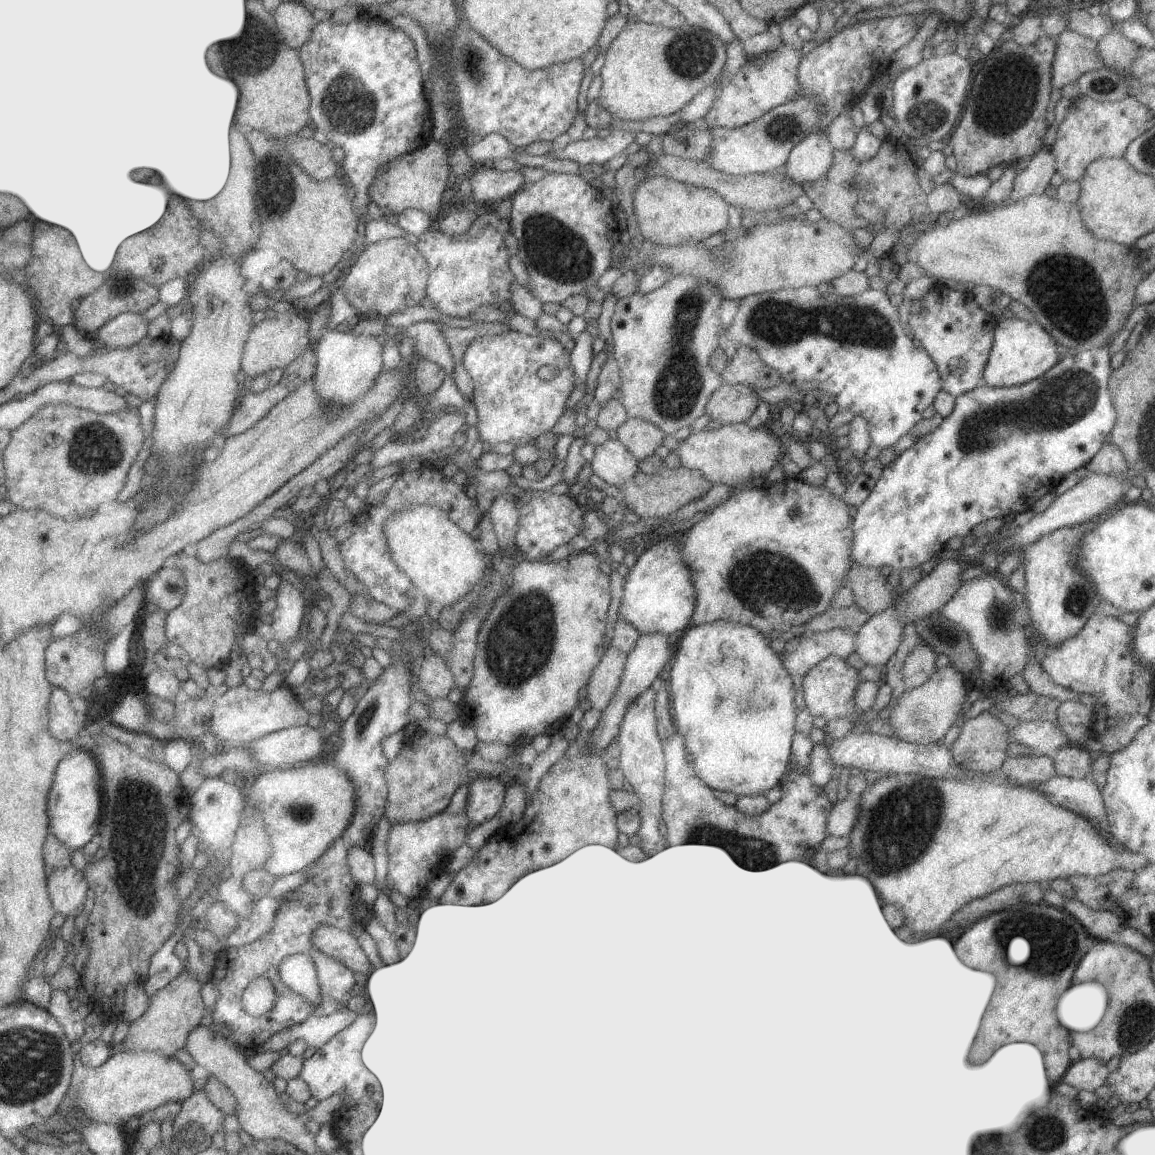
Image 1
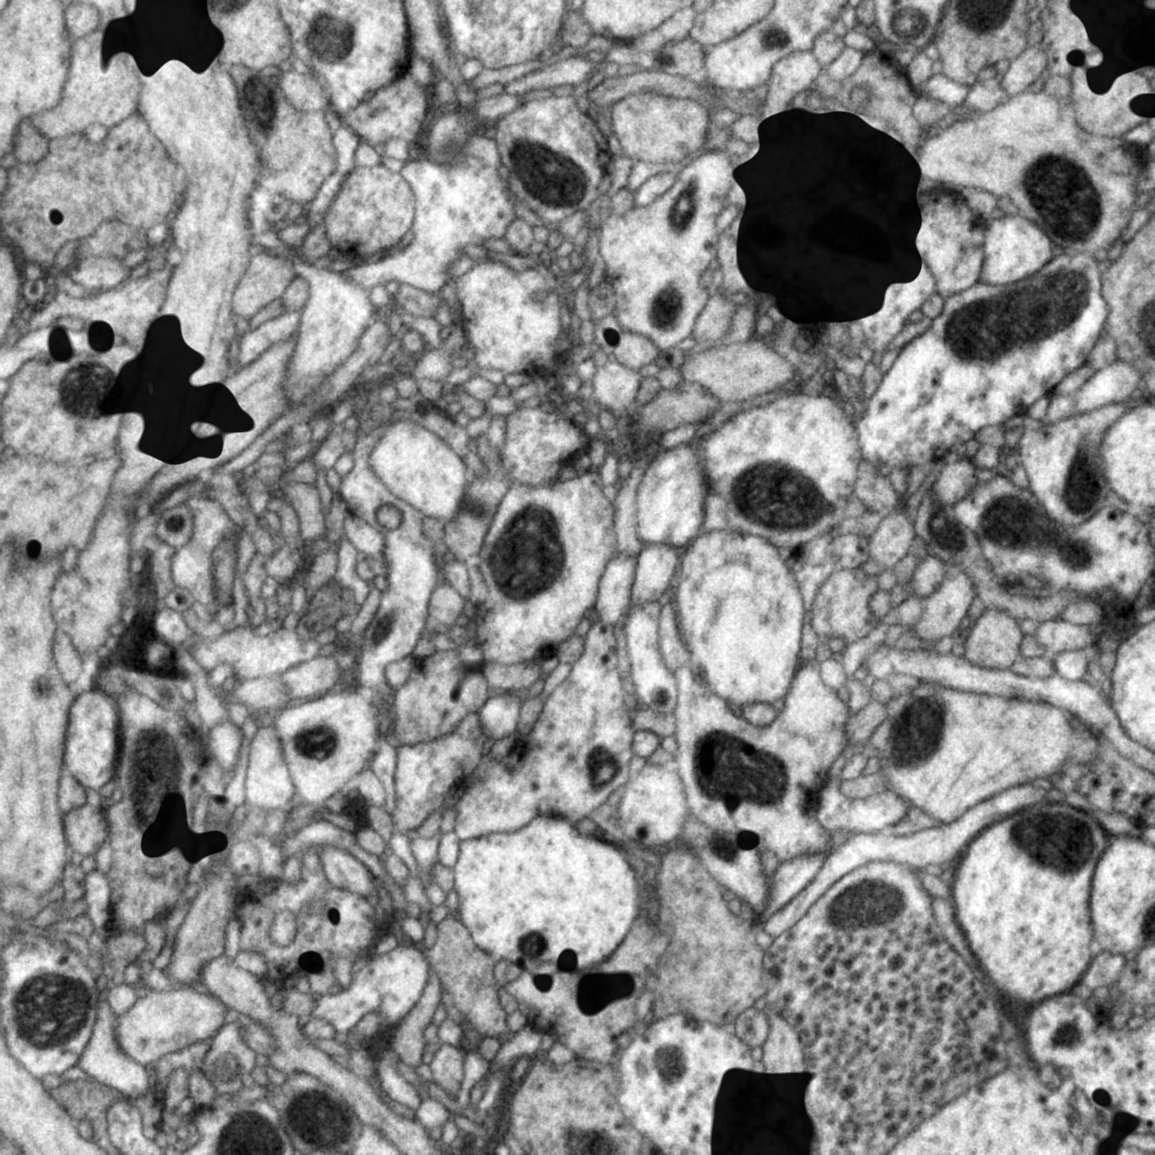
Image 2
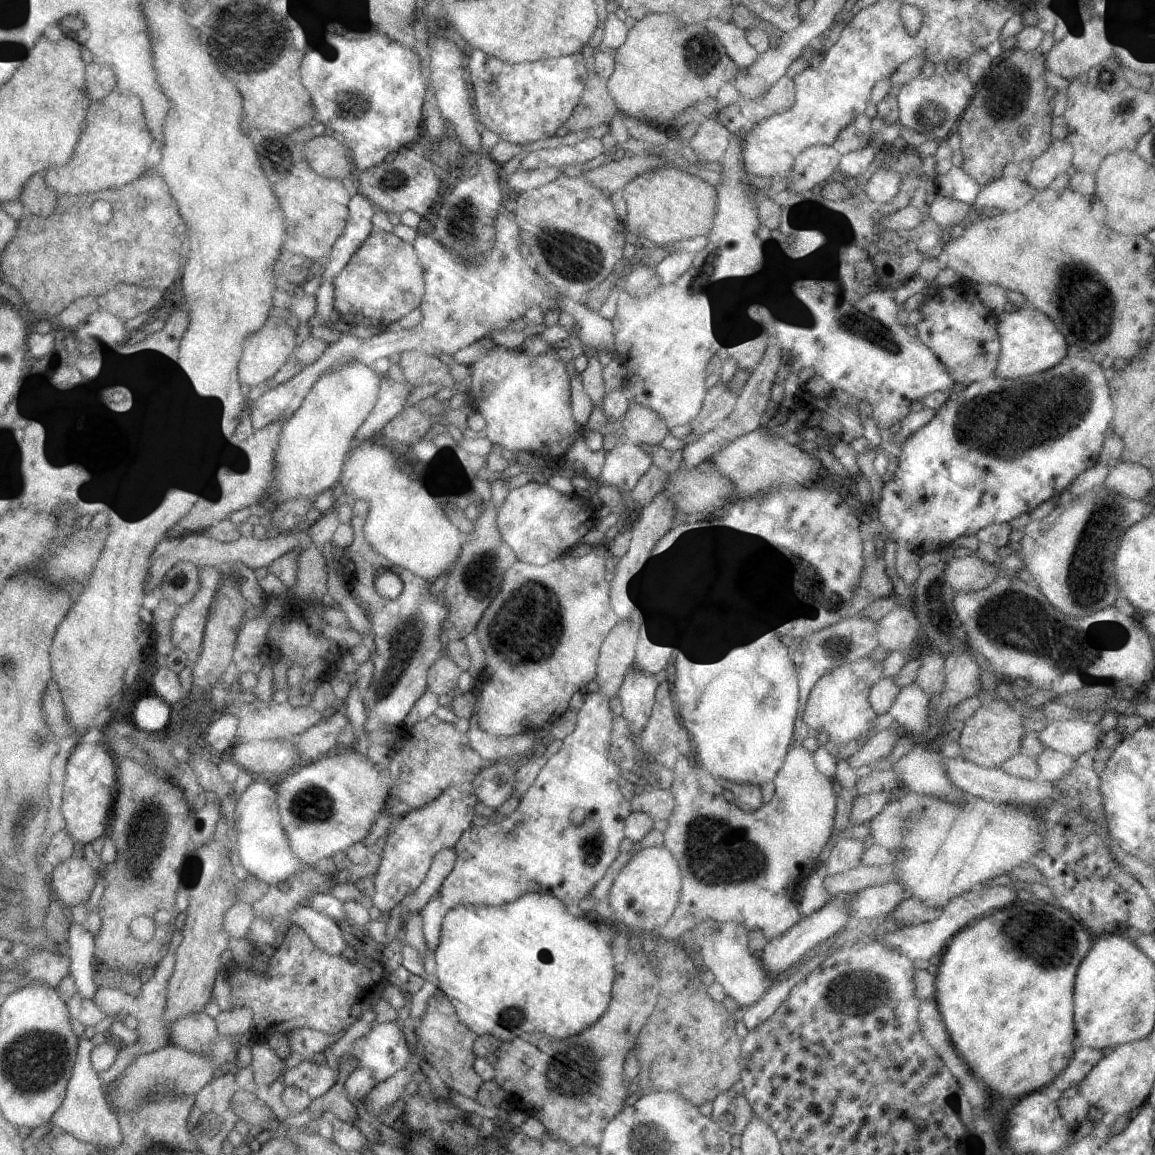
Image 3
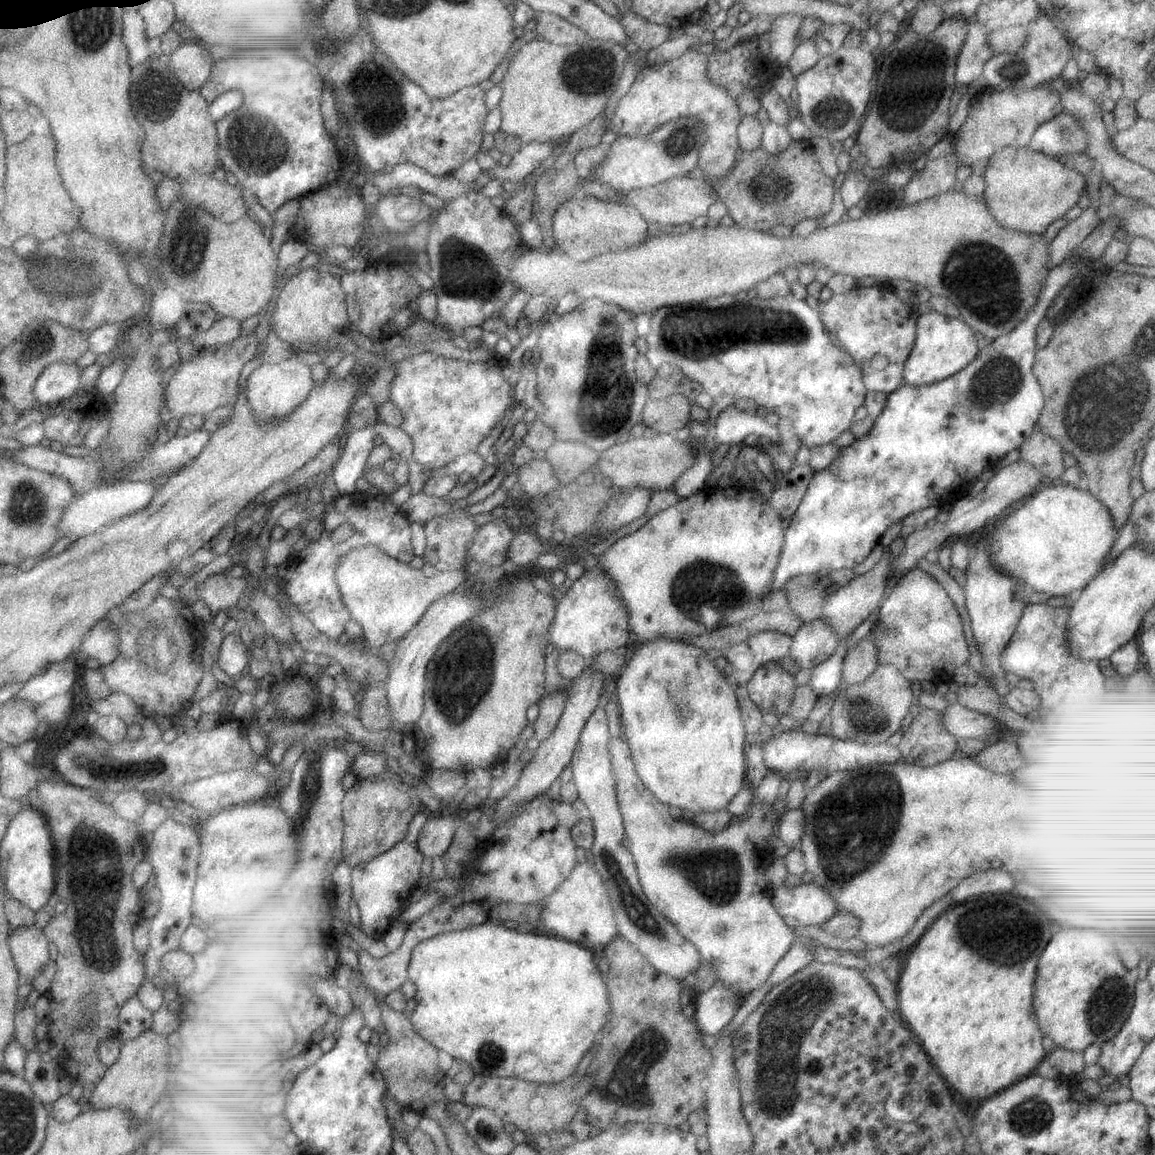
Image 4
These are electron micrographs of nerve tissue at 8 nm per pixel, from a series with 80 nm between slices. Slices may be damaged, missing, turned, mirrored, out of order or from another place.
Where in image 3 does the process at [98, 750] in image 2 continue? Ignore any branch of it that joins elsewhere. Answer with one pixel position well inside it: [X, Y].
[90, 773]

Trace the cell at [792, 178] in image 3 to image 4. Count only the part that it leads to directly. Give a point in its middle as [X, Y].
[680, 88]

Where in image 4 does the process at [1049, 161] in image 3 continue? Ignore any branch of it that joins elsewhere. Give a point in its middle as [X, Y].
[937, 177]

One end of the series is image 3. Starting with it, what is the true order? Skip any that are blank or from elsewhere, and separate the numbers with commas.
3, 2, 1, 4

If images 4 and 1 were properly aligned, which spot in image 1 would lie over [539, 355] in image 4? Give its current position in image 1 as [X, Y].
[614, 336]

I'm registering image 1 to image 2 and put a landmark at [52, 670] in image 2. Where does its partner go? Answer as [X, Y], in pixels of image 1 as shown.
[45, 725]

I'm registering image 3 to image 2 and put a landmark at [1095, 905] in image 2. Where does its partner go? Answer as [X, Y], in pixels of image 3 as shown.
[1076, 1006]

